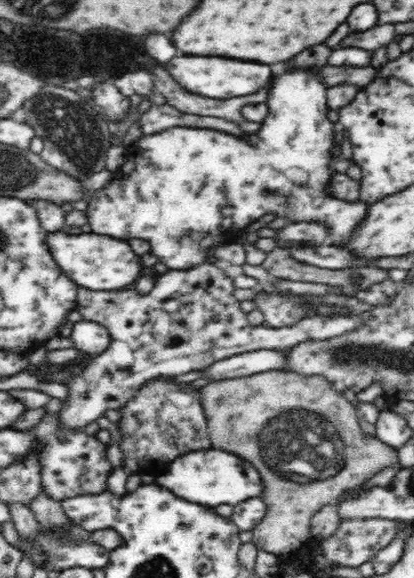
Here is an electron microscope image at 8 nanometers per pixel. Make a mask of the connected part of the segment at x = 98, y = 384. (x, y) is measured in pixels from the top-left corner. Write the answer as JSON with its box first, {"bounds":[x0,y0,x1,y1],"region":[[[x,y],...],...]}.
{"bounds":[59,262,370,430],"region":[[[205,262],[204,264],[199,264],[193,266],[188,270],[168,270],[166,273],[156,276],[156,282],[151,288],[148,294],[139,294],[134,289],[120,289],[120,290],[111,290],[111,291],[95,291],[87,289],[86,287],[79,286],[77,291],[77,309],[79,313],[83,316],[83,320],[95,321],[108,329],[111,341],[110,346],[107,347],[105,351],[102,351],[100,354],[97,354],[93,357],[90,363],[84,367],[84,370],[81,372],[81,375],[77,379],[73,380],[73,383],[69,385],[69,398],[67,401],[63,401],[63,409],[59,411],[59,424],[67,430],[81,430],[84,429],[89,423],[95,422],[98,418],[104,416],[108,409],[117,410],[122,408],[123,405],[127,403],[127,400],[131,399],[134,396],[135,389],[141,387],[141,383],[145,383],[147,379],[153,379],[157,375],[183,375],[189,373],[189,371],[205,370],[210,365],[213,365],[216,361],[231,357],[235,354],[245,353],[248,351],[257,351],[260,349],[272,349],[272,350],[286,350],[293,345],[299,345],[307,339],[329,339],[343,335],[347,331],[357,329],[359,326],[365,323],[366,319],[370,317],[369,311],[357,312],[354,315],[337,315],[333,314],[332,316],[323,316],[321,314],[316,316],[307,316],[306,318],[301,318],[296,321],[296,324],[292,326],[282,327],[282,328],[272,328],[264,326],[252,326],[247,319],[246,314],[243,313],[241,307],[239,306],[239,301],[233,295],[236,287],[233,284],[233,280],[229,278],[222,270],[222,267],[217,267],[211,262]]]}

